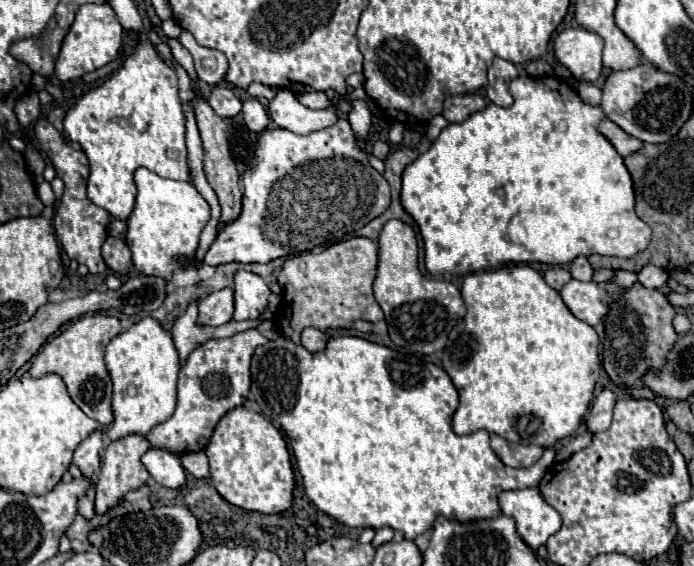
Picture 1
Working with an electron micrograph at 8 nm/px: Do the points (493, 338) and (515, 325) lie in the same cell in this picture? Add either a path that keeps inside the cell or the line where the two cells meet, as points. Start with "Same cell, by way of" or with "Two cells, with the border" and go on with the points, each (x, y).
Same cell, by way of (501, 324)

